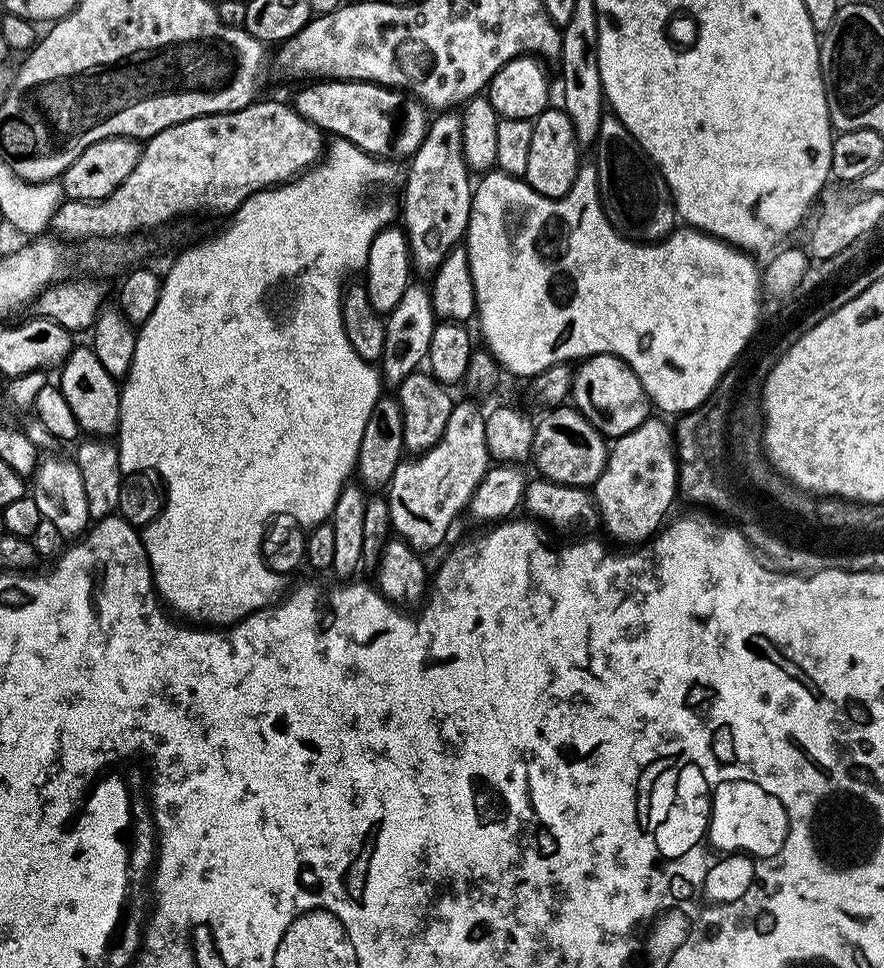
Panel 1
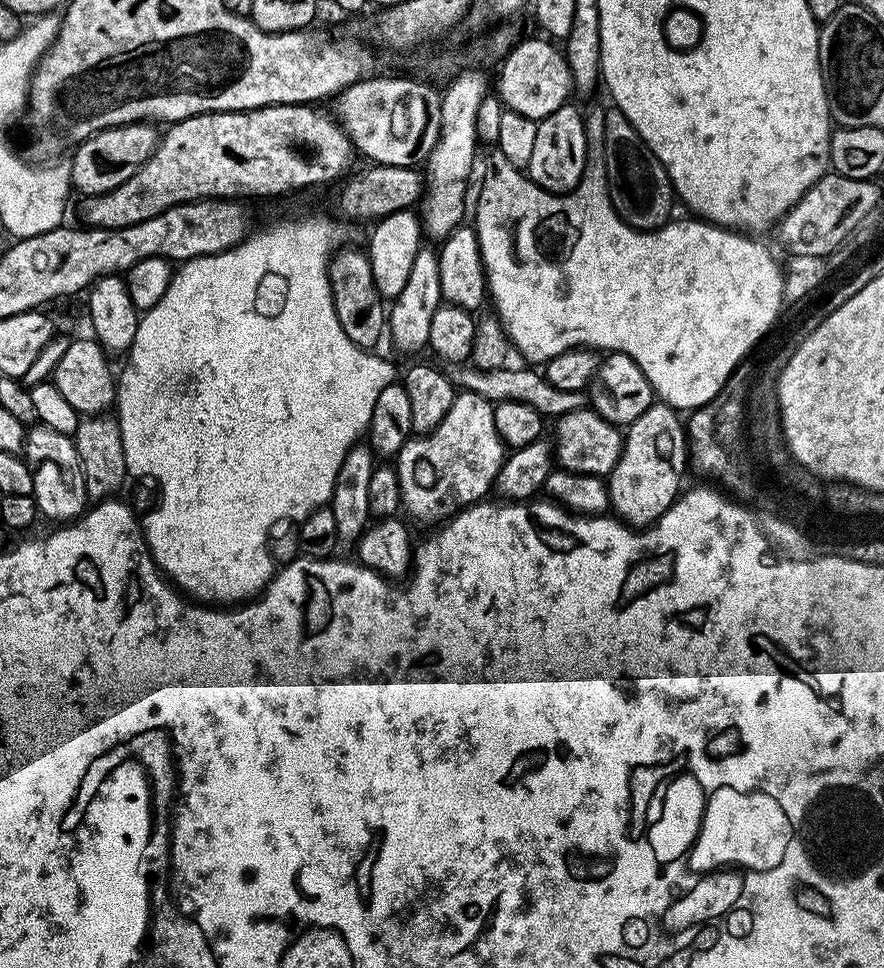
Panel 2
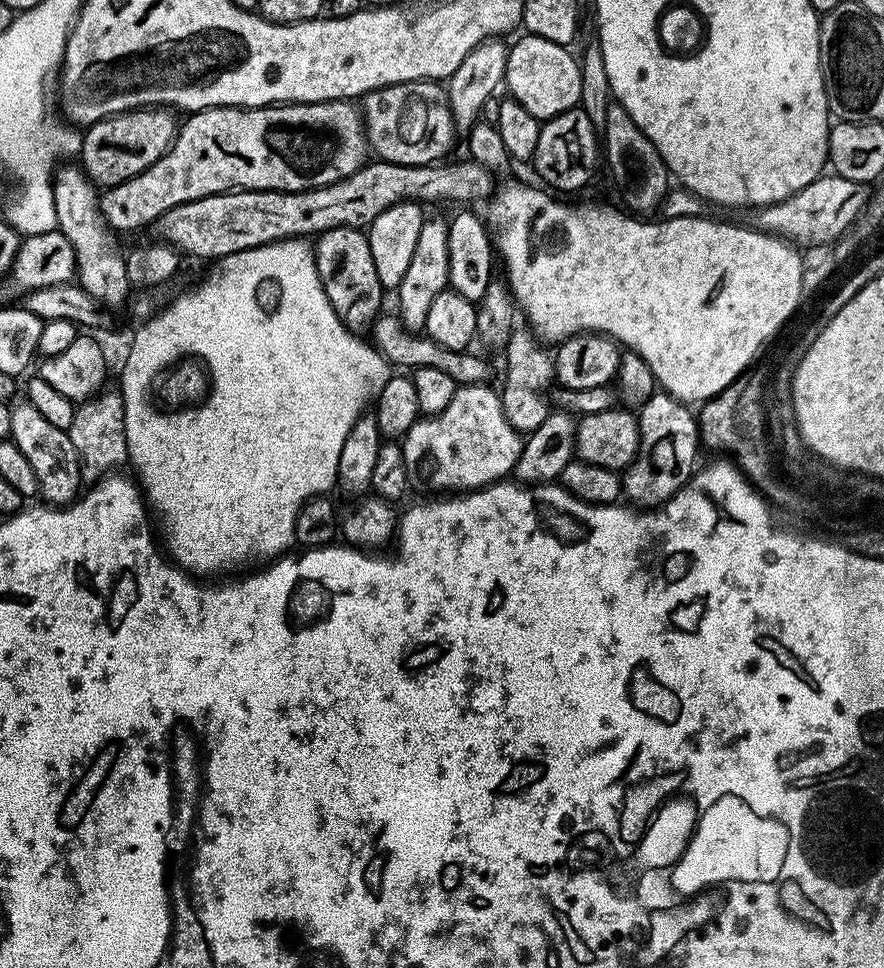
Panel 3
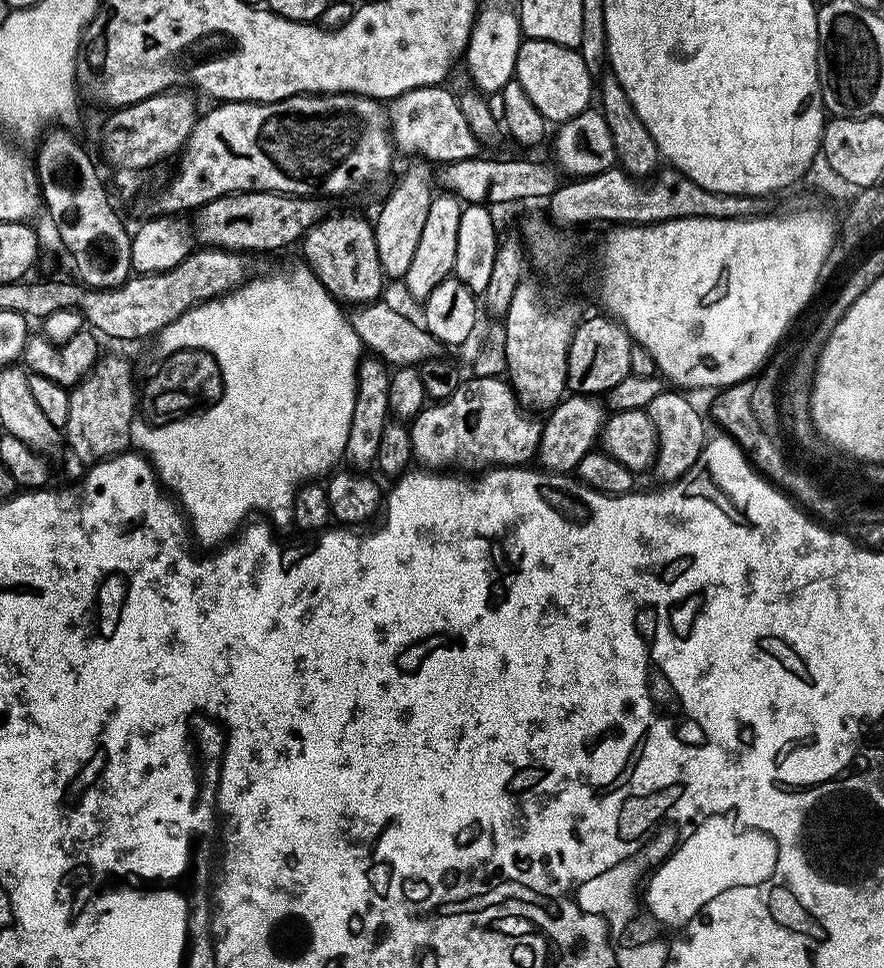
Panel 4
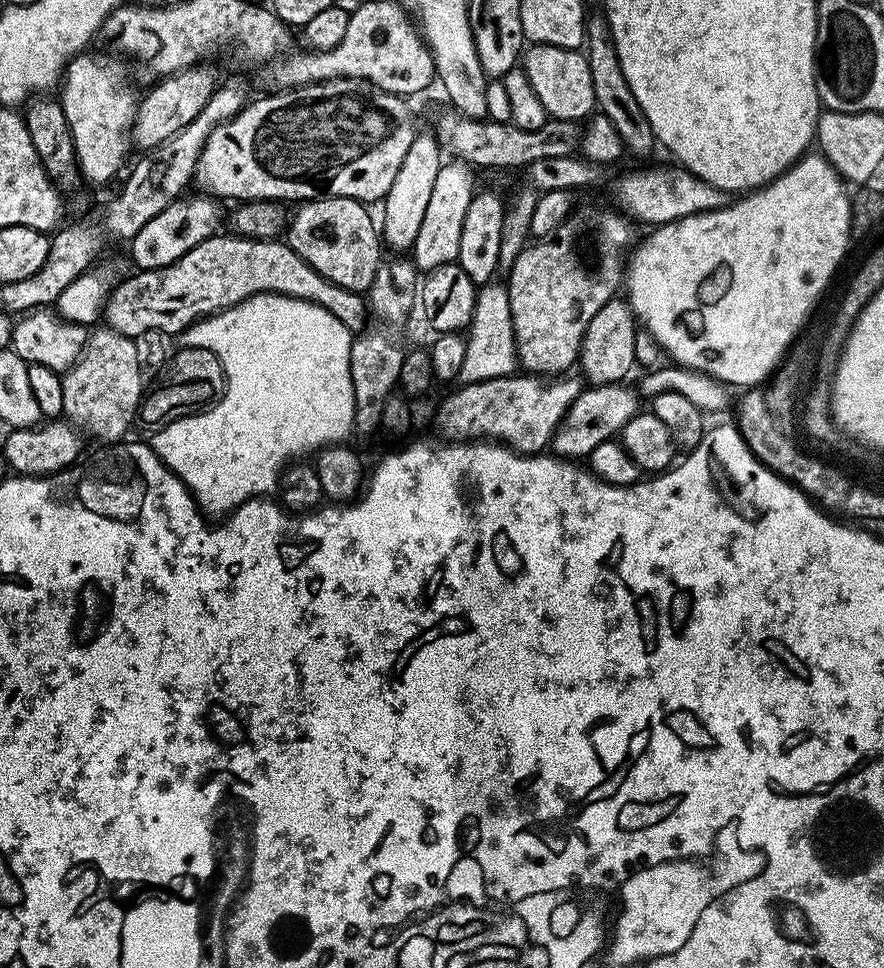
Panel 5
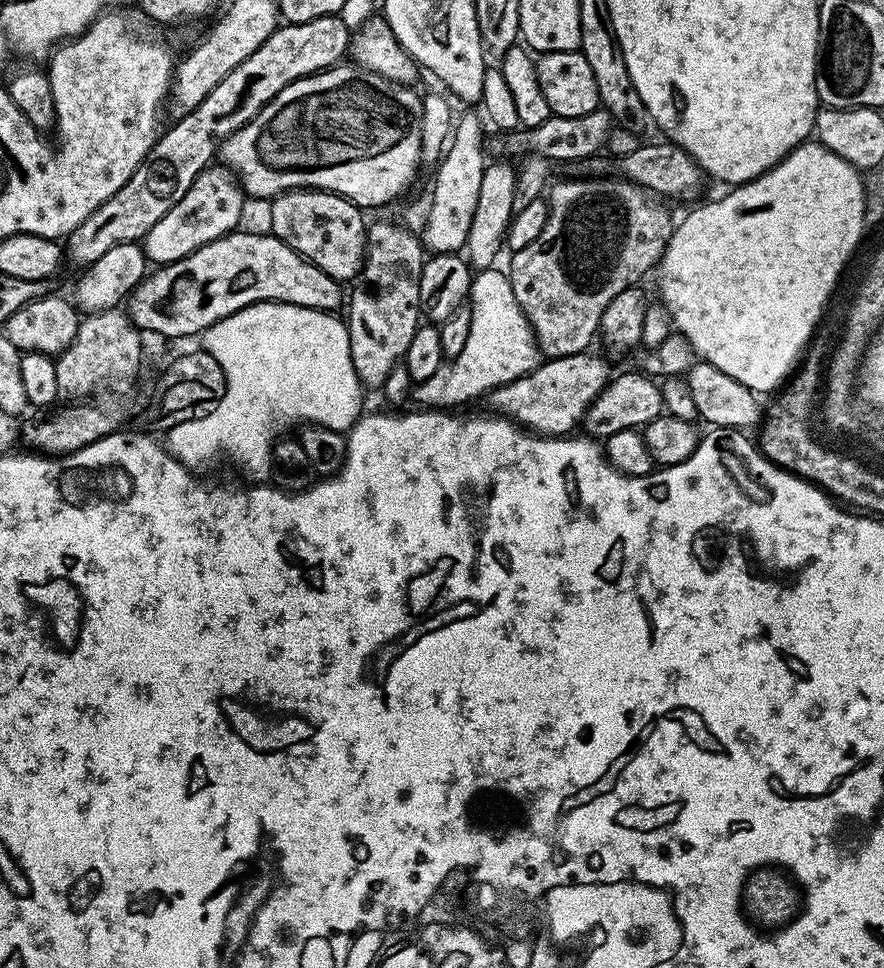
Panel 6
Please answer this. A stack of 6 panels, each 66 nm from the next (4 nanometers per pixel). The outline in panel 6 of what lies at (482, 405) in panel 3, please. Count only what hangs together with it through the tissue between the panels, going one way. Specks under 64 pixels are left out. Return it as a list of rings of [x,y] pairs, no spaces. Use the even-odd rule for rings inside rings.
[[[586,351],[545,359],[533,372],[487,393],[486,401],[492,407],[489,409],[495,415],[541,436],[569,435],[575,429],[572,427],[583,421],[588,407],[596,401],[610,379],[607,362],[592,355],[591,351]]]

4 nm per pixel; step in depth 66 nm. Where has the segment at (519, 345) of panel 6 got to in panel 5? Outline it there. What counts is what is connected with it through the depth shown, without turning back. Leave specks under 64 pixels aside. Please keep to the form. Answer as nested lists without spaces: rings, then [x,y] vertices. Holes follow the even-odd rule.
[[[489,282],[476,293],[476,305],[470,331],[466,339],[466,358],[462,362],[459,379],[465,384],[482,382],[490,378],[502,378],[513,375],[517,371],[516,335],[510,314],[508,290],[503,283]]]

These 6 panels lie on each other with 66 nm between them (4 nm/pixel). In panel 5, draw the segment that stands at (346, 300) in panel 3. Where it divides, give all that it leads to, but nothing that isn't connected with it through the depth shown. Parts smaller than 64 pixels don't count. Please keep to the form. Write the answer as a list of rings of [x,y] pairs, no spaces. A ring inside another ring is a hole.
[[[322,196],[318,200],[305,200],[299,205],[296,213],[291,213],[290,223],[286,228],[286,243],[310,265],[315,272],[322,274],[330,282],[342,286],[351,292],[367,293],[378,274],[382,263],[380,248],[382,249],[382,236],[378,231],[378,224],[372,221],[365,205],[354,198],[345,196]]]

